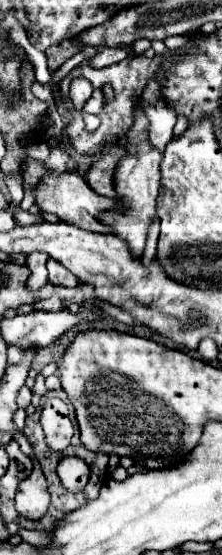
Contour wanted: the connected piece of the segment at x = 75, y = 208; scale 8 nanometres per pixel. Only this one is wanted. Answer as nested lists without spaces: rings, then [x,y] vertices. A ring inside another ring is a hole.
[[[49,171],[49,173],[39,181],[35,195],[37,195],[37,197],[35,197],[35,203],[37,203],[37,207],[39,207],[43,213],[53,213],[53,215],[57,215],[61,221],[71,223],[71,225],[75,225],[75,227],[79,227],[79,229],[85,229],[85,231],[103,231],[103,233],[109,231],[109,229],[107,229],[105,225],[101,225],[85,207],[87,207],[87,203],[91,203],[91,205],[95,205],[97,211],[107,211],[107,209],[115,207],[115,199],[99,197],[91,187],[87,187],[85,179],[83,179],[79,173],[75,173],[75,171],[63,171],[63,173],[59,173],[59,171]]]

